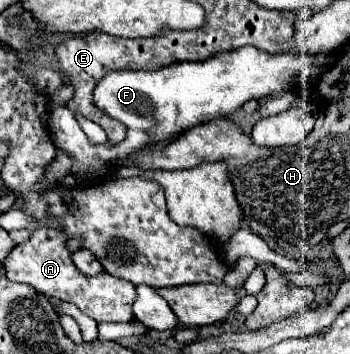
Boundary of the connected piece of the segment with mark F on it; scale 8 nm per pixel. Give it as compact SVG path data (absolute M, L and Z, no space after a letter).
M241 47L235 51L223 51L207 61L185 61L173 63L155 71L109 71L95 87L93 97L95 105L121 121L127 127L127 137L121 143L91 143L83 129L79 127L75 115L67 107L57 107L51 113L49 129L55 145L65 149L75 157L75 167L85 173L87 169L95 169L97 175L85 177L83 181L95 183L103 181L101 169L129 153L143 149L155 141L165 141L193 125L207 123L217 117L225 117L235 113L249 99L259 99L271 93L279 93L281 89L293 89L309 85L317 79L327 63L331 63L331 53L327 55L299 55L295 51L285 55L271 55L257 47Z

